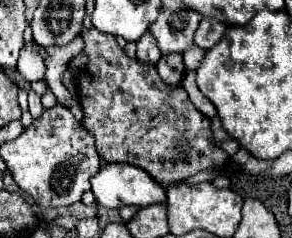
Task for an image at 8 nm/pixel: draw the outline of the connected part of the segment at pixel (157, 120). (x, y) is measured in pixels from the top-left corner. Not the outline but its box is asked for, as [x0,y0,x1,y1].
[75,27,227,187]

